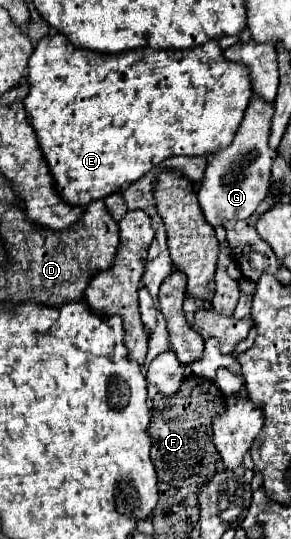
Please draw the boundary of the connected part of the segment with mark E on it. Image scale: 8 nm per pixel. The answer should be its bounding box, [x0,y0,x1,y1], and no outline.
[23,32,251,206]

